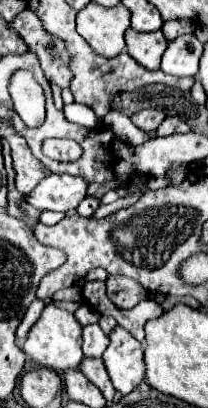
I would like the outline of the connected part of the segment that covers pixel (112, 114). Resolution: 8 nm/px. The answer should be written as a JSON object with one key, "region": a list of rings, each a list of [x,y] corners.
{"region":[[[109,111],[109,115],[103,119],[103,123],[125,143],[129,145],[141,145],[147,143],[151,137],[147,133],[143,133],[141,129],[137,129],[131,119],[125,113],[119,111]]]}

